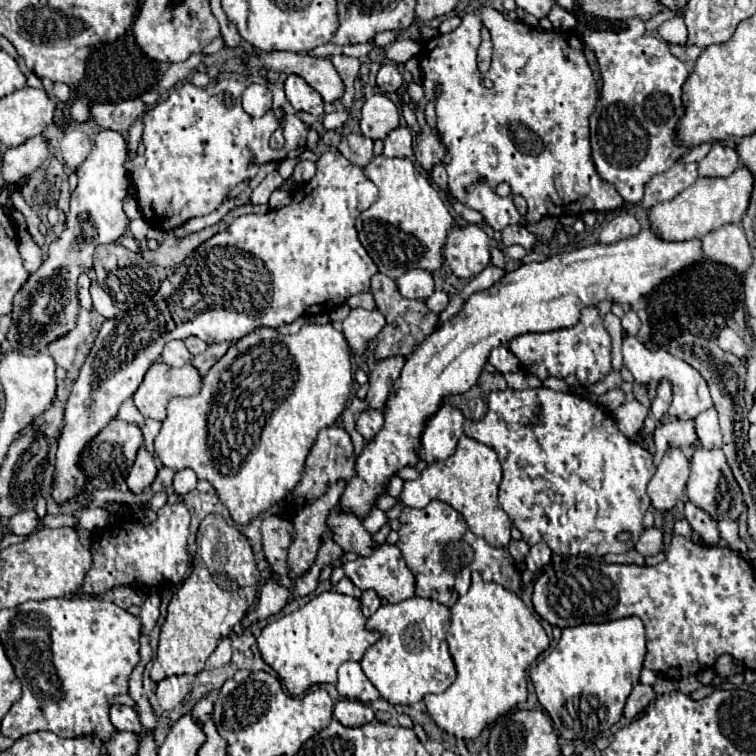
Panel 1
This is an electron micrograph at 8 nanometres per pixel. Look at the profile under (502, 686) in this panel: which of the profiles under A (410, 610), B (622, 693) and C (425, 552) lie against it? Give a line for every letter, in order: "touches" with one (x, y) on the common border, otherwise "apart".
A: touches (450, 656)
B: touches (533, 663)
C: touches (485, 581)

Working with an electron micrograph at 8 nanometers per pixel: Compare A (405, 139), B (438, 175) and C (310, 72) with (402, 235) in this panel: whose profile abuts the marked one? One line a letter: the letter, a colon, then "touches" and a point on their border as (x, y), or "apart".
A: touches (396, 157)
B: touches (435, 186)
C: apart

